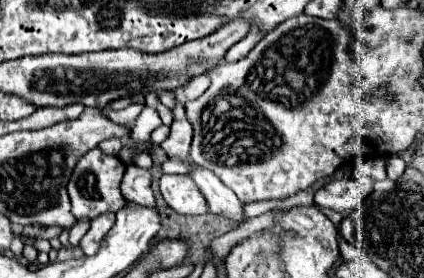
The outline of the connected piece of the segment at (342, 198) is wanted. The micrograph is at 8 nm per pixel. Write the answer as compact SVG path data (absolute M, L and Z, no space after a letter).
M362 177L362 179L350 179L350 181L332 181L316 191L314 203L318 207L326 207L332 211L344 211L350 213L358 209L364 197L368 197L374 191L374 179Z

